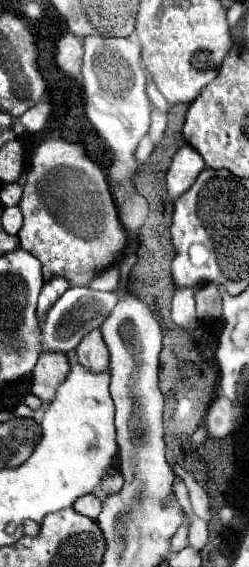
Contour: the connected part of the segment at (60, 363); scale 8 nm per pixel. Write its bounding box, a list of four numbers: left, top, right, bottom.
[32,353,70,403]

